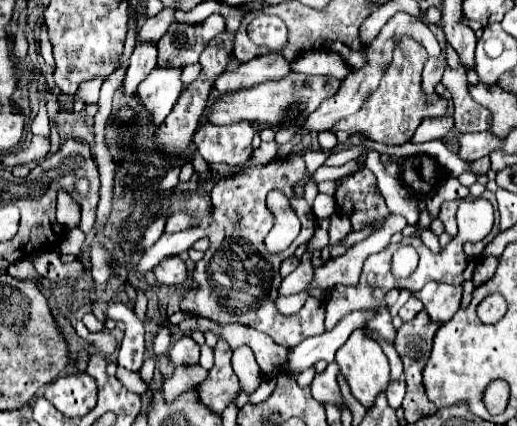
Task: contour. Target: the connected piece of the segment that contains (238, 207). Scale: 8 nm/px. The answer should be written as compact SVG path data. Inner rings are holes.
M290 154L286 158L274 158L268 164L262 166L244 166L238 174L222 176L214 182L214 188L210 192L214 210L214 220L210 228L204 232L210 236L212 246L206 250L204 260L196 262L194 268L194 284L184 294L184 300L180 304L182 310L190 310L198 316L210 318L220 324L238 322L252 326L264 334L268 334L276 344L282 346L298 346L304 338L320 335L326 332L324 328L325 299L317 299L309 296L304 306L291 316L282 316L274 308L276 290L282 282L280 278L280 262L288 256L294 256L296 248L310 240L314 234L314 216L310 218L310 206L302 200L296 200L292 196L292 188L298 184L298 180L304 174L304 160L300 154ZM270 190L280 190L290 200L292 210L302 222L302 230L298 238L290 244L288 250L282 254L268 254L264 248L264 238L274 226L274 214L266 206L266 196ZM196 286L200 286L196 290Z

